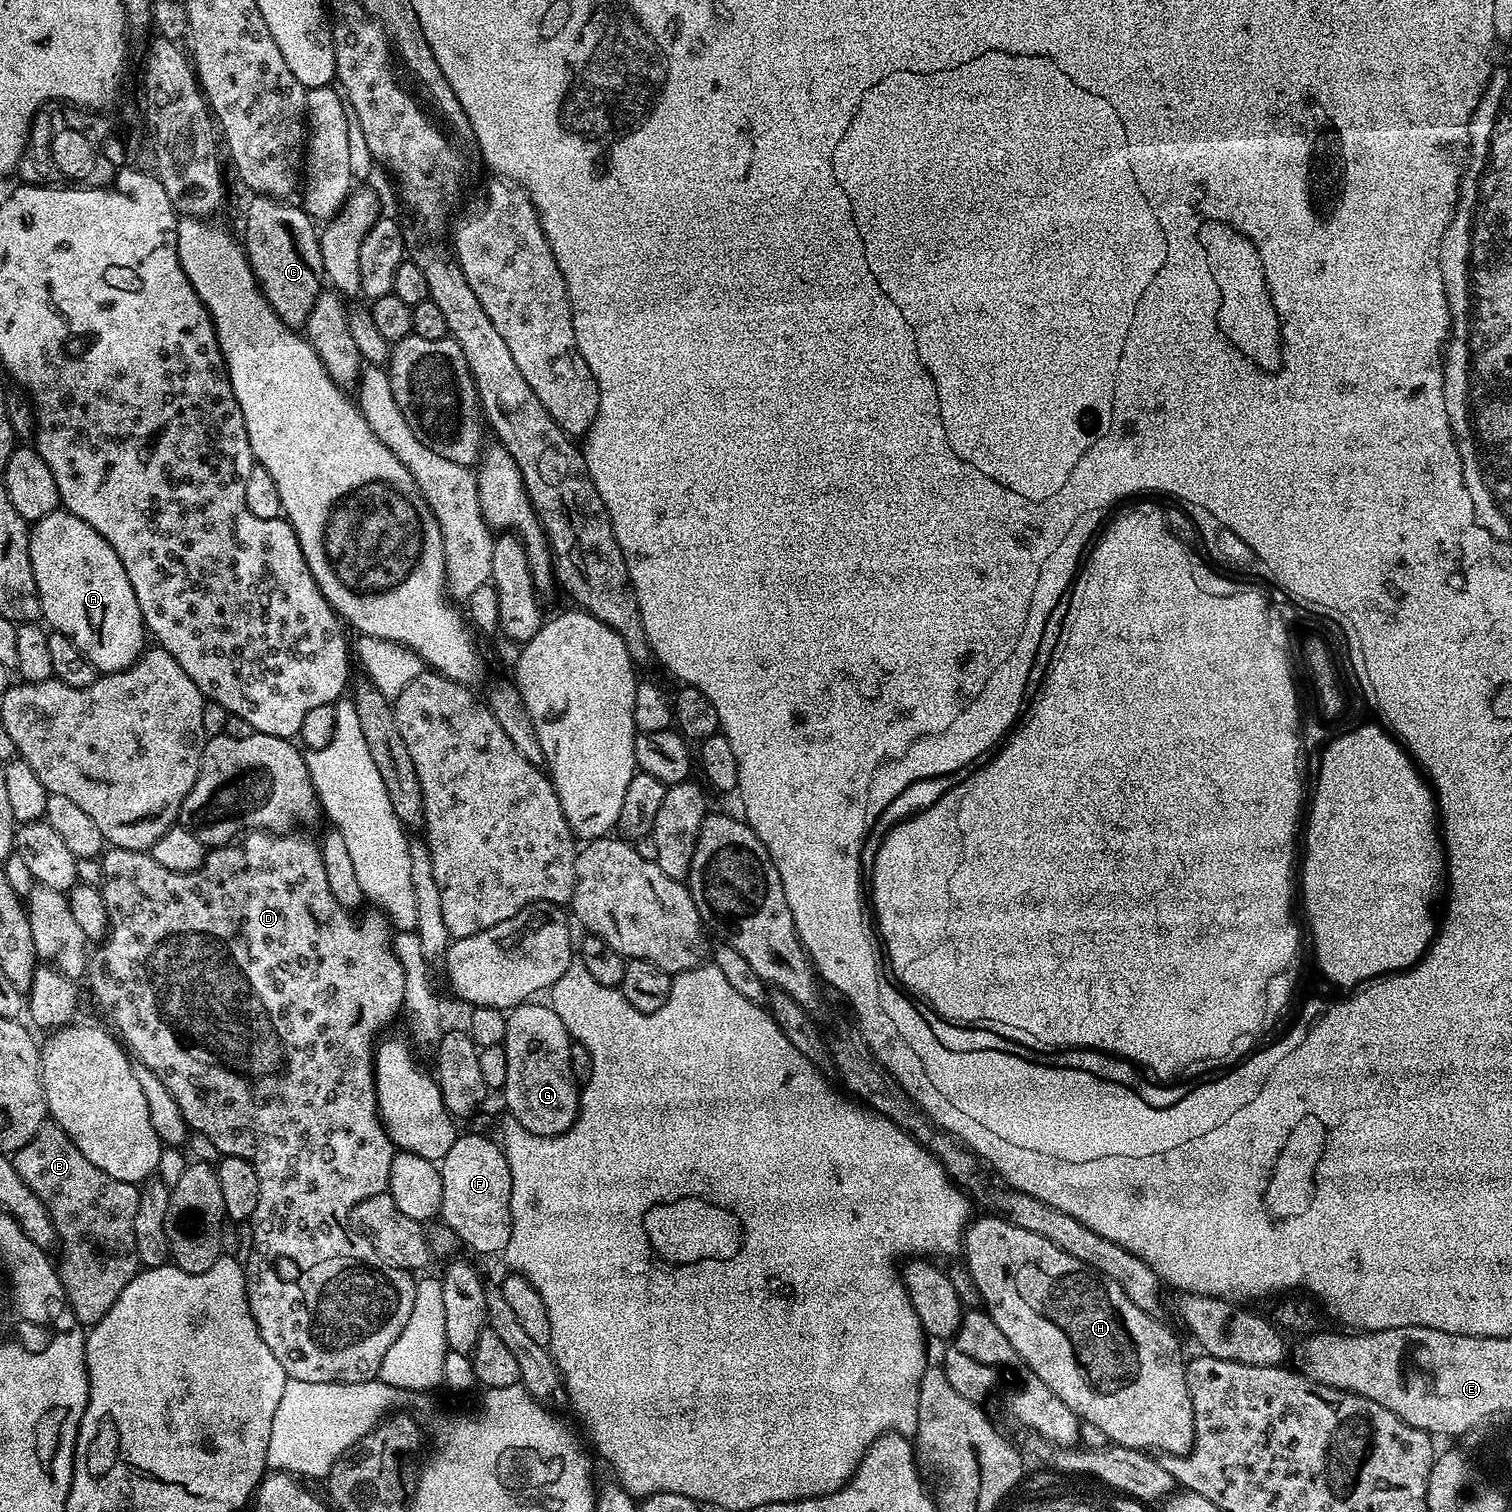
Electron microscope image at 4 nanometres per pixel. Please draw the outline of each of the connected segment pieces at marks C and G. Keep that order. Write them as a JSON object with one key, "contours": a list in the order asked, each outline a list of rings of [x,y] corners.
{"contours":[[[[275,196],[251,197],[244,212],[244,253],[248,255],[248,265],[256,276],[260,293],[278,314],[286,327],[300,330],[307,325],[310,310],[322,291],[322,255],[319,250],[317,225],[303,207],[296,208],[292,202],[285,202]]],[[[525,1002],[511,1009],[506,1016],[506,1034],[504,1049],[506,1050],[506,1082],[502,1089],[507,1115],[515,1118],[517,1125],[530,1134],[539,1136],[561,1136],[575,1122],[580,1112],[581,1089],[576,1089],[577,1081],[572,1075],[571,1046],[574,1043],[568,1035],[566,1026],[562,1026],[562,1018],[554,1014],[547,1003]]]]}

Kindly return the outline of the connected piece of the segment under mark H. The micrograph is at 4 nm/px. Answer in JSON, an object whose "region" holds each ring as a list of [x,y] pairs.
{"region":[[[980,1214],[980,1217],[975,1220],[976,1217],[964,1230],[963,1259],[973,1276],[974,1285],[978,1286],[983,1307],[988,1315],[994,1318],[994,1326],[998,1326],[998,1330],[1002,1330],[1002,1334],[1006,1334],[1006,1342],[1010,1342],[1010,1346],[1014,1346],[1018,1358],[1022,1358],[1024,1365],[1030,1370],[1034,1370],[1034,1374],[1038,1374],[1038,1378],[1042,1378],[1042,1382],[1046,1382],[1046,1386],[1050,1386],[1050,1390],[1054,1390],[1054,1394],[1058,1394],[1058,1398],[1062,1398],[1062,1402],[1066,1402],[1066,1406],[1070,1406],[1070,1410],[1081,1421],[1098,1426],[1113,1445],[1122,1448],[1155,1450],[1157,1453],[1169,1456],[1183,1456],[1185,1452],[1190,1451],[1194,1442],[1194,1414],[1184,1373],[1186,1356],[1180,1353],[1180,1344],[1176,1341],[1175,1334],[1162,1321],[1156,1320],[1160,1318],[1153,1313],[1143,1312],[1141,1308],[1134,1306],[1134,1302],[1130,1302],[1130,1298],[1126,1298],[1126,1290],[1122,1290],[1122,1286],[1118,1286],[1118,1282],[1114,1282],[1114,1278],[1086,1266],[1086,1262],[1078,1262],[1078,1258],[1074,1258],[1063,1252],[1058,1246],[1054,1246],[1054,1242],[1050,1242],[1050,1238],[1042,1238],[1042,1234],[1022,1230],[1022,1226],[1014,1226],[1009,1220],[1003,1220],[1001,1216]]]}

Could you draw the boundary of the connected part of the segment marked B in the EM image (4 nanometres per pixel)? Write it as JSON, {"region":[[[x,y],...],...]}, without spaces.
{"region":[[[45,1122],[38,1130],[38,1134],[34,1134],[34,1138],[30,1138],[30,1142],[26,1142],[26,1146],[19,1148],[11,1157],[11,1162],[18,1170],[20,1177],[26,1182],[26,1186],[30,1186],[30,1190],[34,1190],[34,1194],[38,1194],[38,1198],[46,1206],[46,1210],[54,1222],[58,1237],[58,1253],[60,1252],[60,1260],[58,1259],[60,1281],[78,1322],[82,1326],[91,1326],[98,1323],[106,1314],[106,1310],[110,1310],[110,1306],[114,1306],[114,1302],[118,1302],[118,1294],[122,1294],[122,1290],[126,1290],[126,1282],[135,1278],[138,1269],[141,1267],[140,1259],[135,1252],[136,1239],[134,1238],[134,1214],[138,1214],[139,1187],[130,1182],[118,1182],[118,1178],[110,1178],[110,1174],[106,1174],[106,1170],[98,1170],[98,1166],[94,1166],[94,1162],[87,1160],[86,1154],[82,1154],[82,1150],[78,1150],[78,1146],[74,1146],[72,1139],[66,1134],[66,1130],[62,1130],[51,1122]]]}

